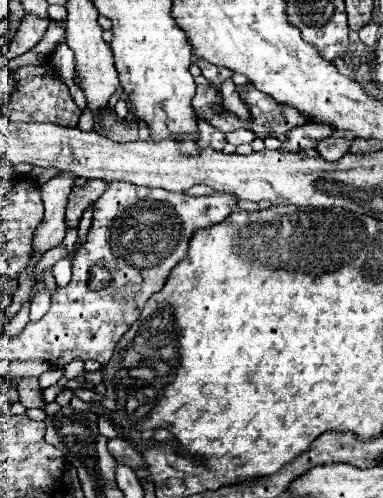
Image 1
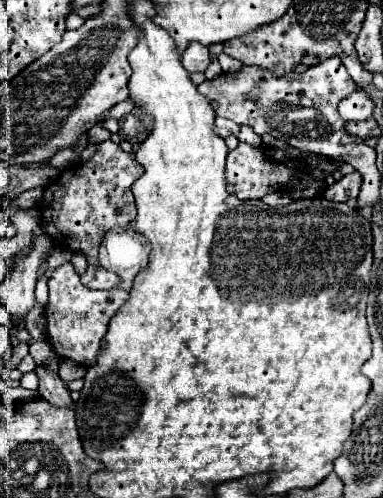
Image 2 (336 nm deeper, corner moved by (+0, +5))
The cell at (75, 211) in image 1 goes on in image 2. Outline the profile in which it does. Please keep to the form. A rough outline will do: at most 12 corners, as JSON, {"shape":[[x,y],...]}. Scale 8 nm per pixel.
{"shape":[[104,141],[44,189],[40,225],[86,257],[80,279],[110,289],[98,263],[108,231],[126,229],[144,167]]}

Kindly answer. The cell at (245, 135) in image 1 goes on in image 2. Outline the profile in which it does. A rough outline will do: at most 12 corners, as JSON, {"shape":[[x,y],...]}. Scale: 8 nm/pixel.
{"shape":[[216,117],[214,133],[222,139],[238,135],[238,125]]}

